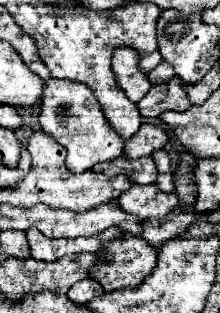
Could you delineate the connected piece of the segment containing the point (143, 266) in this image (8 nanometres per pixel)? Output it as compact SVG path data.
M131 234L113 240L99 254L109 264L93 266L91 278L95 278L105 292L113 292L127 286L141 286L157 262L157 250Z

